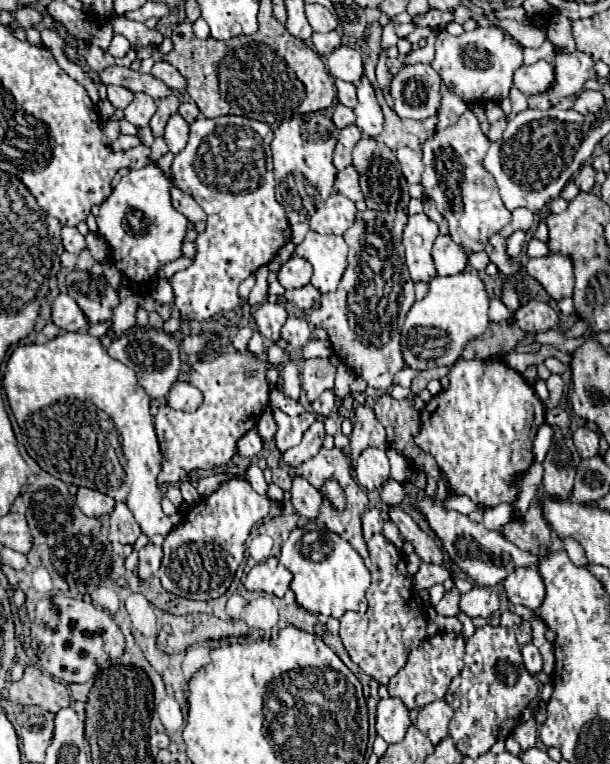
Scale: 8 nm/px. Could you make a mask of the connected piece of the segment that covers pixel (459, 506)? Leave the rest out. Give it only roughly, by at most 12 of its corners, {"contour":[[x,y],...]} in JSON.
{"contour":[[452,496],[444,506],[470,514],[474,510],[486,510],[482,504],[472,502],[468,496]]}

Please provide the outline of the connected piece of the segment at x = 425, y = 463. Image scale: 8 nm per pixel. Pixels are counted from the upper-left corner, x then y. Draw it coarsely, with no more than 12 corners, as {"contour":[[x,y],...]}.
{"contour":[[384,394],[374,404],[388,444],[414,468],[428,472],[426,494],[436,494],[440,468],[416,446],[420,412],[412,398]]}

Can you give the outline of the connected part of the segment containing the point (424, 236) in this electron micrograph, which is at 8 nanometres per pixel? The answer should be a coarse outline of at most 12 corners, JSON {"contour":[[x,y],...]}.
{"contour":[[414,214],[404,228],[406,266],[414,282],[436,276],[438,226]]}

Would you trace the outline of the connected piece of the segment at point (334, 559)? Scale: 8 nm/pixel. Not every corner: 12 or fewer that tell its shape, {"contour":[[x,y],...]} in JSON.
{"contour":[[316,522],[290,532],[280,562],[308,612],[366,612],[362,556]]}

